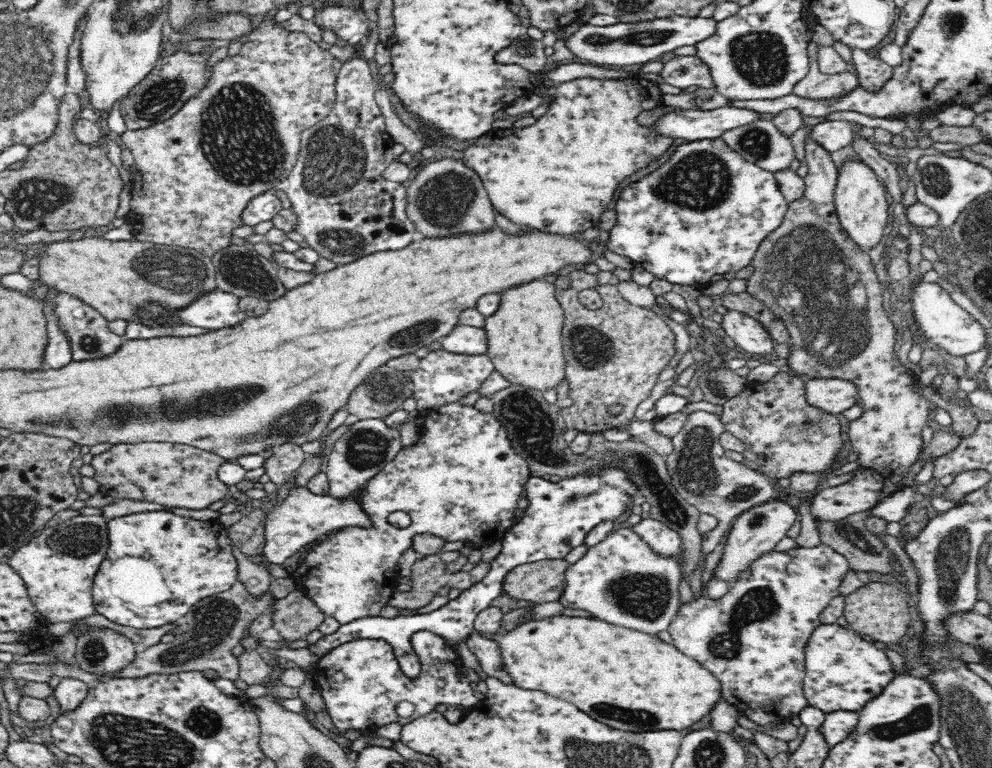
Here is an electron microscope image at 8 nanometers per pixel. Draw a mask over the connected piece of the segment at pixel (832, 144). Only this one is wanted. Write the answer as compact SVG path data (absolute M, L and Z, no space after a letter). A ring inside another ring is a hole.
M822 121L807 131L807 138L820 145L826 152L836 152L848 146L852 138L848 121Z

